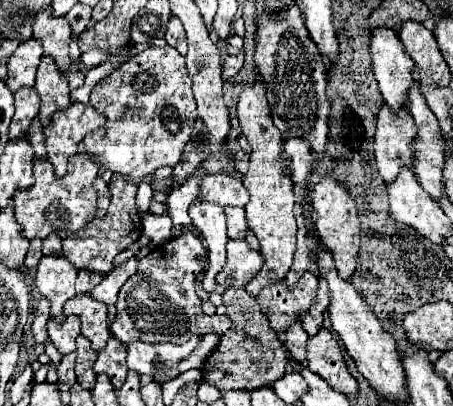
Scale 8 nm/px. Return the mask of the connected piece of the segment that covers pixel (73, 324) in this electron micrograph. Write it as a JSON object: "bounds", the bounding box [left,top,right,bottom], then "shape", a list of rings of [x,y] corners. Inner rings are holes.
{"bounds":[47,316,81,356],"shape":[[[67,316],[65,324],[55,324],[55,320],[49,320],[47,332],[59,354],[65,356],[75,350],[75,338],[81,334],[81,324],[77,316]]]}

